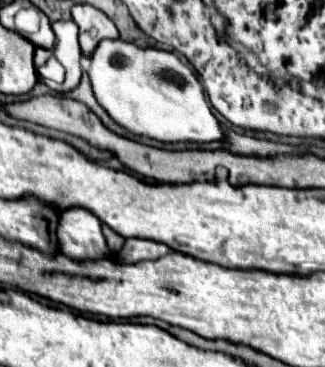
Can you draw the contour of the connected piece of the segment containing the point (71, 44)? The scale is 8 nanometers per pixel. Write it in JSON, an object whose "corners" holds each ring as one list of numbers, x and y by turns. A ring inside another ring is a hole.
{"corners":[[54,21,52,29,56,33,56,45,54,49,38,47,34,55,34,65,40,67,42,63,46,63,48,57,56,57,66,69,66,79,64,83,54,83,54,81,44,81,44,83,58,93,68,93,80,83,82,77,82,67,80,67,82,49,78,45,78,25,74,21]]}

